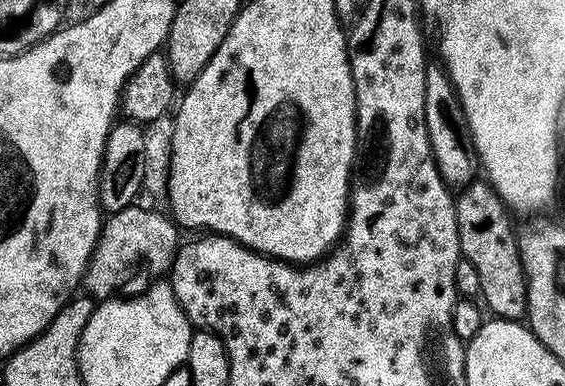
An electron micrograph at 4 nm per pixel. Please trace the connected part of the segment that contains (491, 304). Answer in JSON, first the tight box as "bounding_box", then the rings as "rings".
{"bounding_box":[455,179,526,322],"rings":[[[475,179],[466,188],[463,188],[455,198],[455,211],[457,213],[457,235],[459,254],[466,260],[471,261],[476,268],[480,278],[481,298],[484,297],[485,306],[495,318],[519,322],[526,312],[526,281],[519,259],[516,243],[515,228],[511,227],[511,216],[505,204],[493,191],[489,182]]]}

